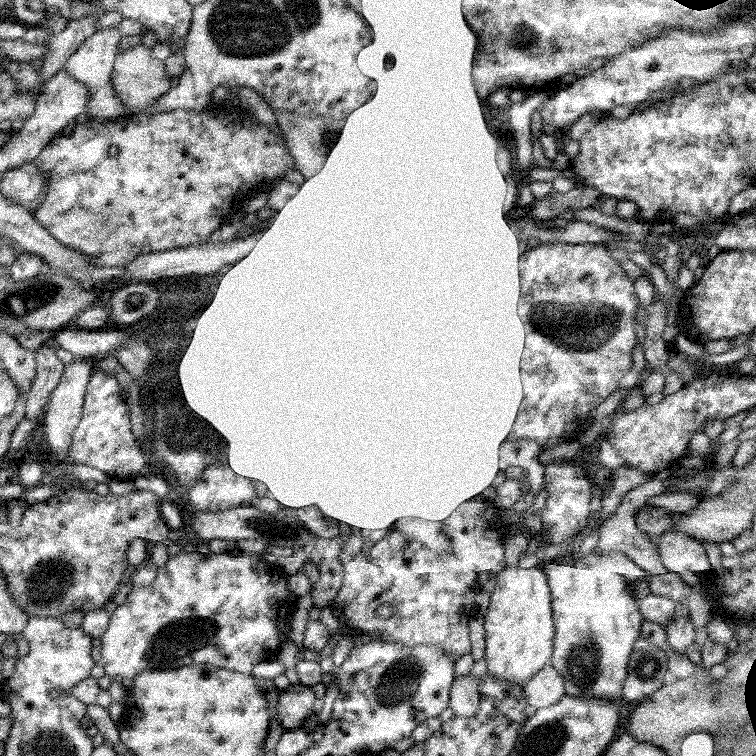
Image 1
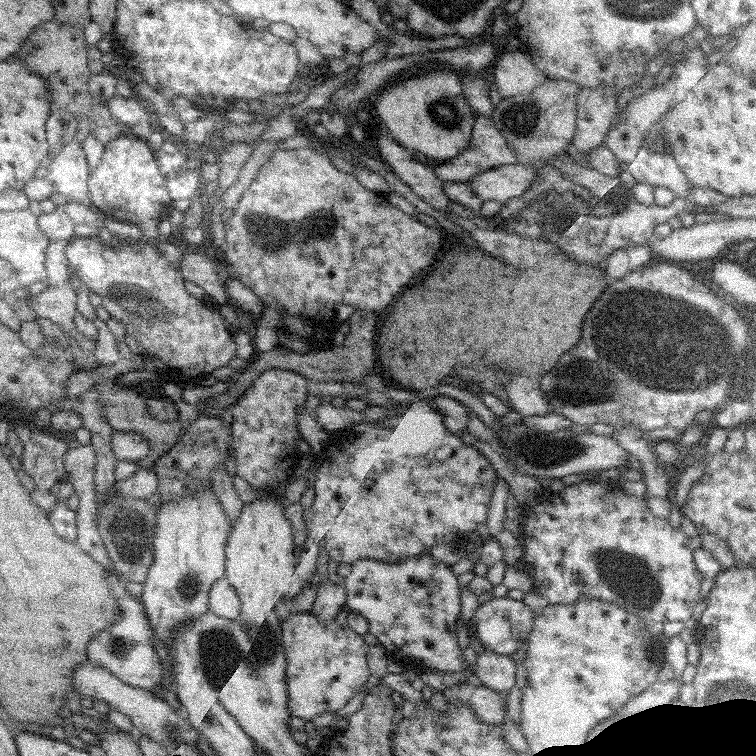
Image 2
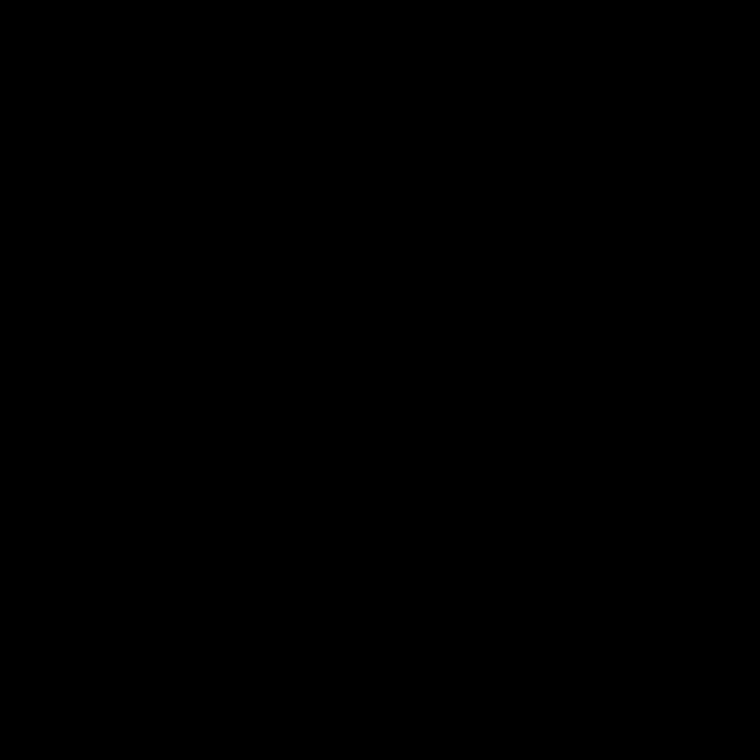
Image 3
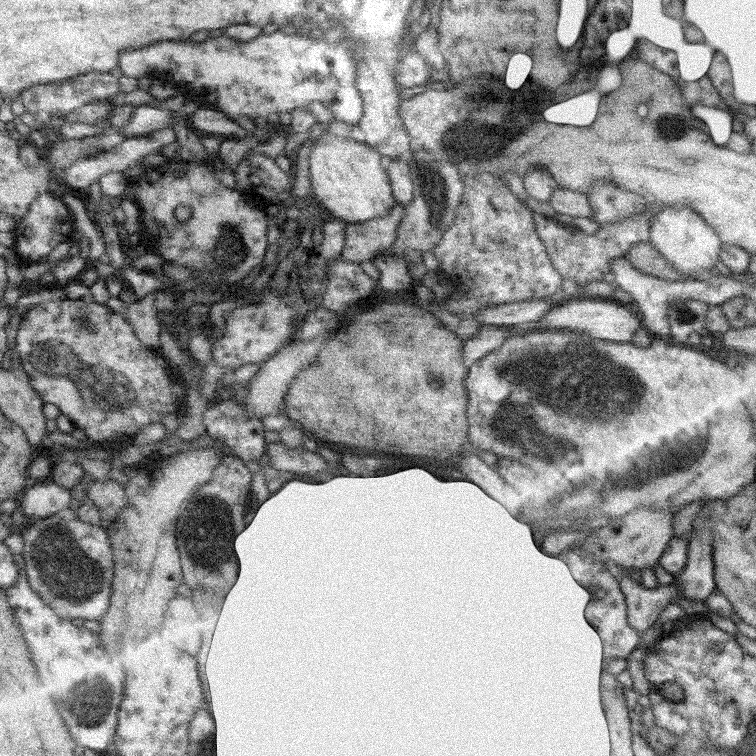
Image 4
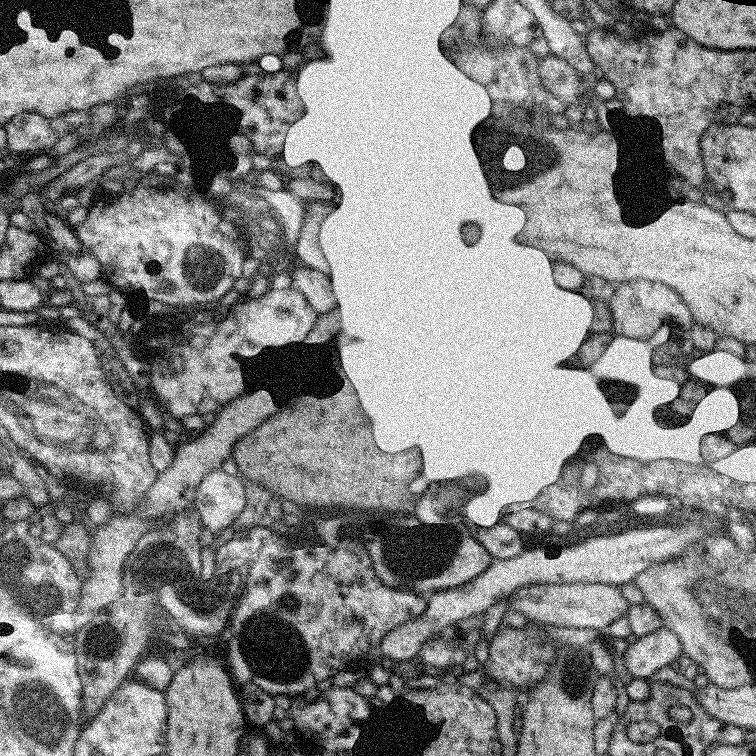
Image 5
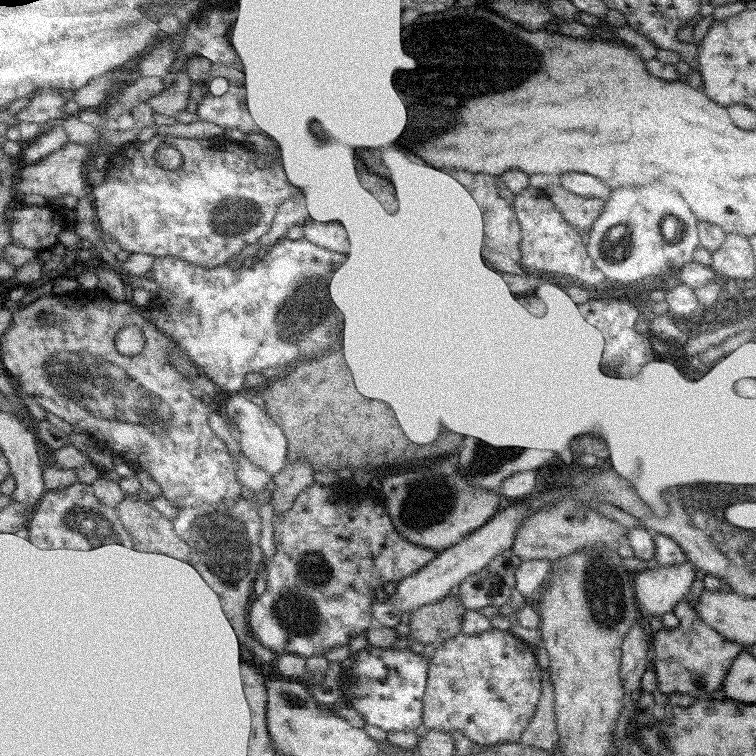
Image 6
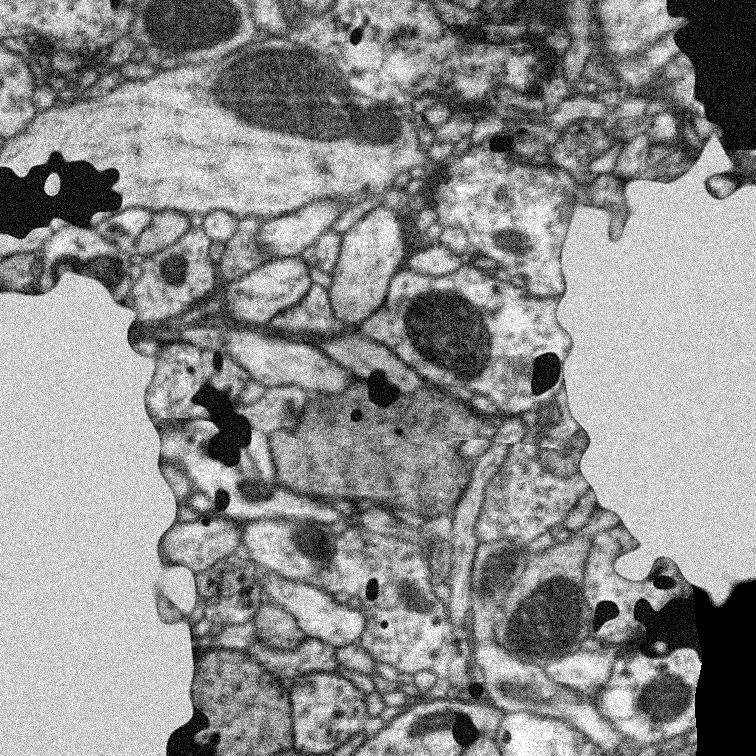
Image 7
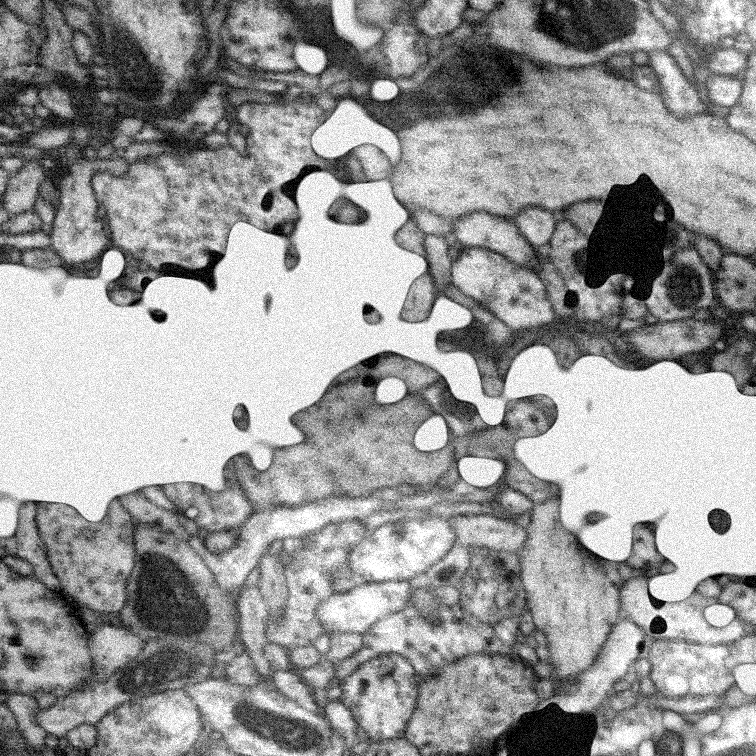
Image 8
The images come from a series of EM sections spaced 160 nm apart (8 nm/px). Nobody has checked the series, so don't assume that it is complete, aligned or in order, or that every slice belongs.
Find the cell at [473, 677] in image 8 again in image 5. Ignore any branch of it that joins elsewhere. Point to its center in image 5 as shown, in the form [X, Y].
[450, 736]

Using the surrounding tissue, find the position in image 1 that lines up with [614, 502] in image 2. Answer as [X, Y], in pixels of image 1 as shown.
[195, 569]

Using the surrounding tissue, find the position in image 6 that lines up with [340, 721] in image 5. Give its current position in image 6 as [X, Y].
[374, 675]

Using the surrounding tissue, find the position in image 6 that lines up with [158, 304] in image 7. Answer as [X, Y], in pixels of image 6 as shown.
[568, 271]

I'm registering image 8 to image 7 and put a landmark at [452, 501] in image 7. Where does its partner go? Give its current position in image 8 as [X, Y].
[267, 480]

